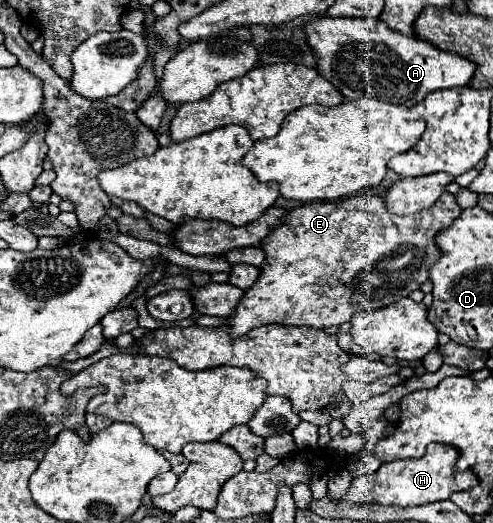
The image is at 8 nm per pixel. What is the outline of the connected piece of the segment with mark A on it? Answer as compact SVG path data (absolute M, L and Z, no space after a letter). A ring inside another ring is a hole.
M323 17L309 23L305 31L319 59L317 71L331 81L347 101L375 97L387 103L413 107L433 91L469 85L477 69L469 59L439 51L423 39L411 39L389 29L381 19Z

